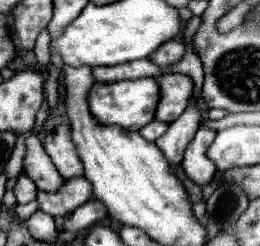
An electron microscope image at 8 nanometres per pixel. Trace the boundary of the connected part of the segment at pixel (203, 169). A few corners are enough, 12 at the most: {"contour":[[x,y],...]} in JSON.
{"contour":[[199,128],[181,162],[185,174],[207,186],[217,166],[207,148],[217,132]]}

